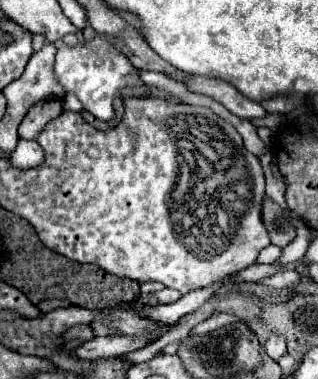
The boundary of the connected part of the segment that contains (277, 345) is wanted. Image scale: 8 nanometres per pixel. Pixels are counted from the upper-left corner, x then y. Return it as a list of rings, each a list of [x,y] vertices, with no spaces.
[[[270,336],[264,350],[272,360],[278,360],[278,358],[282,358],[286,354],[286,342],[284,342],[282,336]]]

